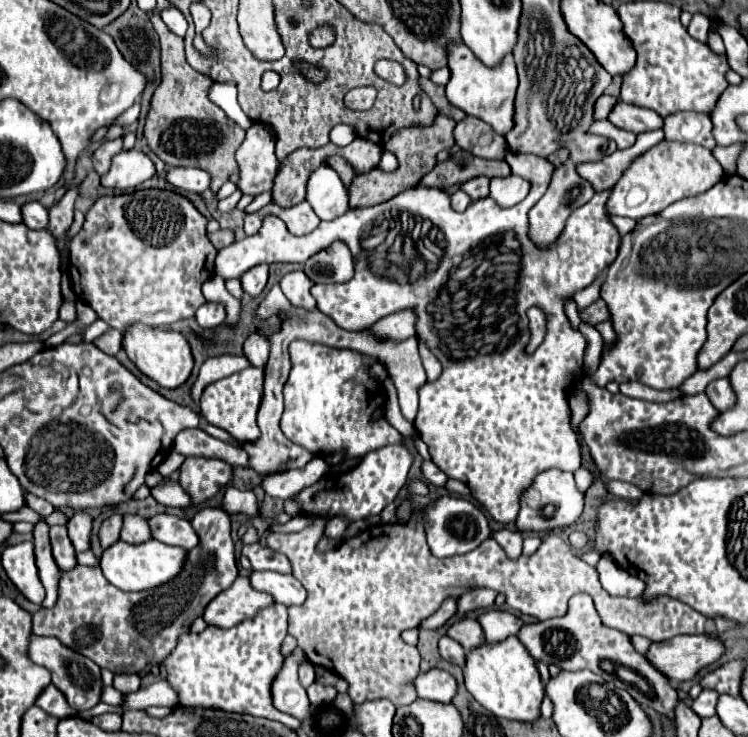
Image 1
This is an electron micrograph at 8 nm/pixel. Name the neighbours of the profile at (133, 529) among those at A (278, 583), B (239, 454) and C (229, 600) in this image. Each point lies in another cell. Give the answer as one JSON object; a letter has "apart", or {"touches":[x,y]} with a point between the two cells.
{"A":"apart","B":"apart","C":"apart"}

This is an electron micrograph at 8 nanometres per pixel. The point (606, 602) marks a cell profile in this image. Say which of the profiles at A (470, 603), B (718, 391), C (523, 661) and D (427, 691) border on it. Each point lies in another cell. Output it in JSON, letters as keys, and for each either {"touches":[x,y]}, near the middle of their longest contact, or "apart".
{"A":{"touches":[479,587]},"B":"apart","C":"apart","D":{"touches":[411,685]}}

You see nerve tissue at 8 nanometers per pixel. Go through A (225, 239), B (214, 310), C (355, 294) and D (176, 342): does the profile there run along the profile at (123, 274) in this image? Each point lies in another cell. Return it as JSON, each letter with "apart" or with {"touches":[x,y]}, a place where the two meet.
{"A":{"touches":[211,242]},"B":{"touches":[199,307]},"C":{"touches":[214,262]},"D":{"touches":[145,324]}}

